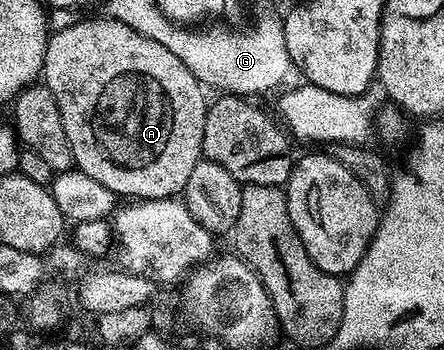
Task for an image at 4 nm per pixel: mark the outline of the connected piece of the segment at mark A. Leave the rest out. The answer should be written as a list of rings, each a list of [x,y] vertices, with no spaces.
[[[99,16],[93,22],[76,22],[73,26],[64,26],[60,31],[53,33],[48,39],[48,47],[44,49],[44,69],[42,71],[43,85],[48,87],[57,101],[58,112],[61,113],[62,128],[65,132],[65,140],[72,150],[72,160],[75,169],[92,180],[97,180],[106,186],[115,195],[136,200],[143,199],[164,199],[181,195],[190,177],[190,172],[194,166],[202,159],[202,136],[204,135],[204,121],[208,115],[209,103],[204,102],[205,87],[170,52],[170,48],[162,48],[162,44],[157,44],[155,40],[150,40],[150,36],[142,36],[134,32],[126,24],[122,24],[117,18]]]

